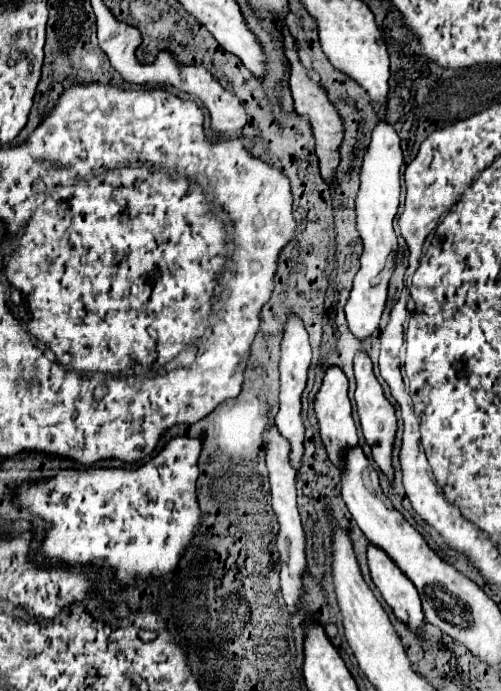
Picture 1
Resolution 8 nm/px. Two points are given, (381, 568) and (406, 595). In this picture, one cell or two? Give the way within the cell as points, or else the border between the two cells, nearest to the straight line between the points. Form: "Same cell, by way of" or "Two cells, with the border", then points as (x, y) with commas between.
Same cell, by way of (395, 580)

